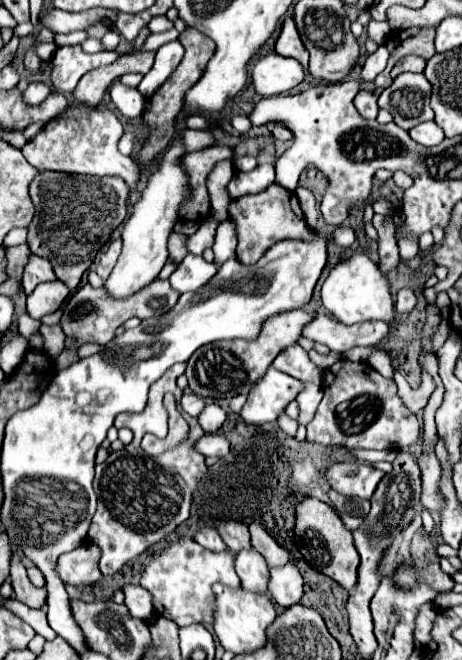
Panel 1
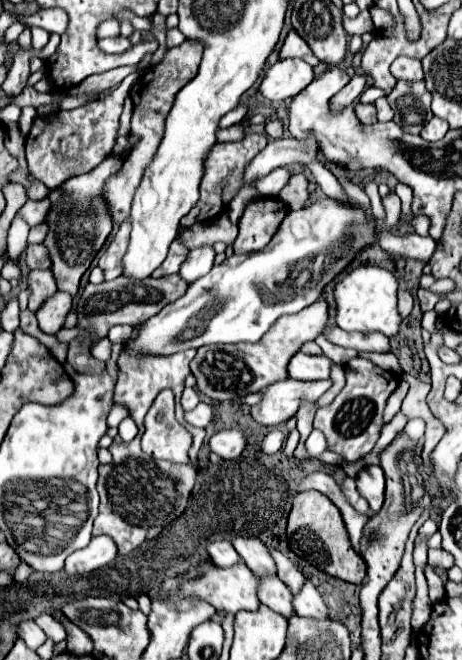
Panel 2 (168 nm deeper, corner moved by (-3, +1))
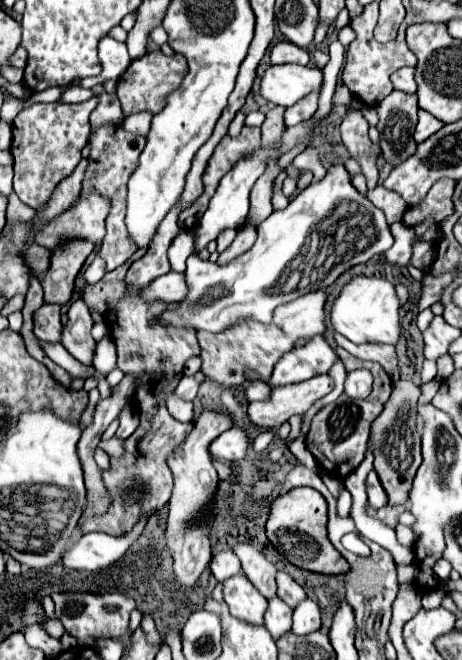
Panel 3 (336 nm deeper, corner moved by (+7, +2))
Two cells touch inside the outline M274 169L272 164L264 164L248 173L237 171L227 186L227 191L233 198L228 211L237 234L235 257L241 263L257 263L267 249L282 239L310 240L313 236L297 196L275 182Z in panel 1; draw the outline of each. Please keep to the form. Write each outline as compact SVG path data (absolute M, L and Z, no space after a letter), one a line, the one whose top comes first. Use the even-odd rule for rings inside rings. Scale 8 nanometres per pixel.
M258 165L248 173L237 171L227 186L227 191L232 198L243 197L261 193L275 182L274 165Z
M276 182L261 193L233 198L228 211L229 218L235 224L237 234L235 257L241 263L248 265L257 263L267 249L270 249L272 245L279 243L282 239L310 240L313 236L311 229L306 224L295 193L288 191Z

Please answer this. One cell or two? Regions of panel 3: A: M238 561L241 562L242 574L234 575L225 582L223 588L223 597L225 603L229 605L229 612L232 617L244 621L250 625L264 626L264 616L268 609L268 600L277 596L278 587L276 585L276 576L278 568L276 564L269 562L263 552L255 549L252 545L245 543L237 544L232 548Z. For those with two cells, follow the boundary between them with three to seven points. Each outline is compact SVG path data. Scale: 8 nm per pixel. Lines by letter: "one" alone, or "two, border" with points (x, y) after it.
A: two, border (242, 574), (254, 587), (268, 599)

